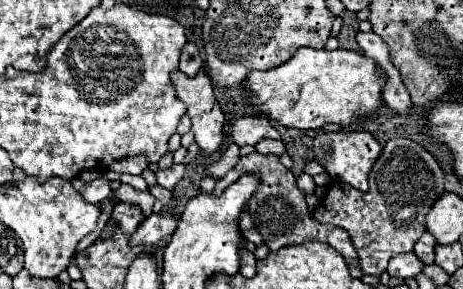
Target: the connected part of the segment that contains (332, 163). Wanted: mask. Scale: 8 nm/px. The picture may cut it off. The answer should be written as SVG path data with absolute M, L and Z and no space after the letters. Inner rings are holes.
M335 131L329 135L317 135L313 143L313 151L315 151L315 159L325 167L325 171L333 179L341 179L357 187L359 191L367 191L367 173L377 161L381 153L381 145L369 131L349 131L349 133Z

